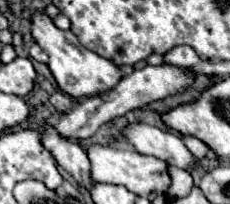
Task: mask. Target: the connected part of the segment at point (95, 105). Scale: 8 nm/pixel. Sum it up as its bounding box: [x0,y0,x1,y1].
[52,65,194,139]

